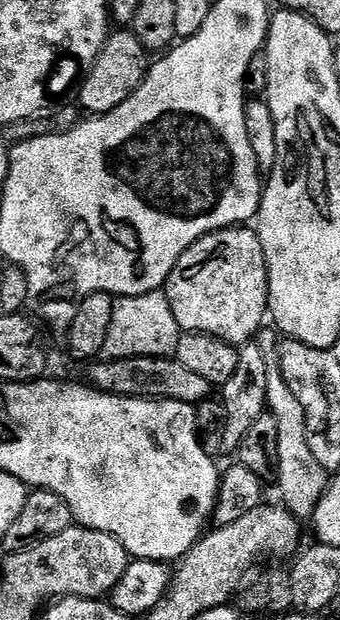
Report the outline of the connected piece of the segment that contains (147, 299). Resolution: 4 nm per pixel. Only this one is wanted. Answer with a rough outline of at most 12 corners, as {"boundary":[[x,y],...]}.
{"boundary":[[165,293],[118,298],[102,354],[169,358],[180,331]]}

